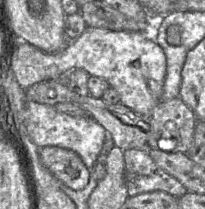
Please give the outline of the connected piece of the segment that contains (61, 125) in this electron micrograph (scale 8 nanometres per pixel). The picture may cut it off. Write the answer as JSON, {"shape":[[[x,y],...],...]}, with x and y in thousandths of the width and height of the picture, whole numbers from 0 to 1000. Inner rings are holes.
{"shape":[[[127,464],[117,603],[151,675],[190,708],[278,699],[376,732],[439,823],[507,708],[527,632],[439,550],[356,560],[283,536],[259,502],[190,498]]]}

